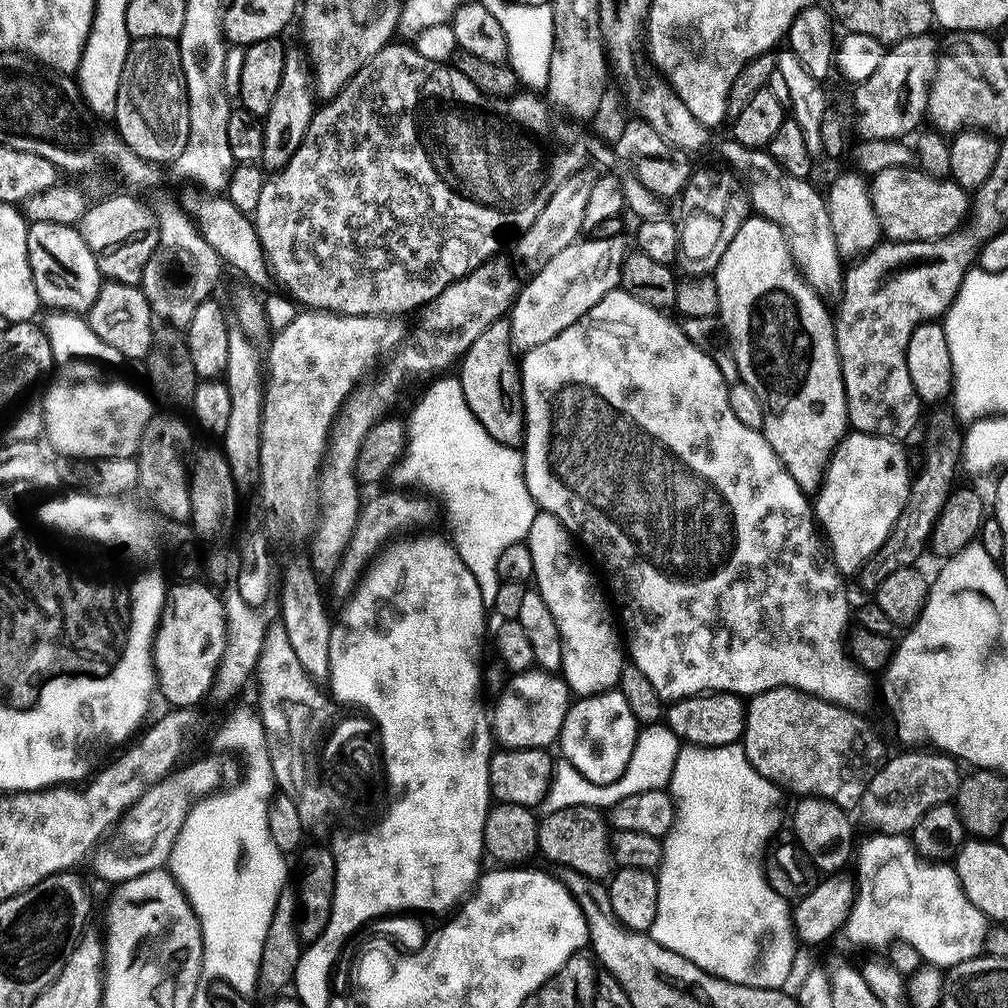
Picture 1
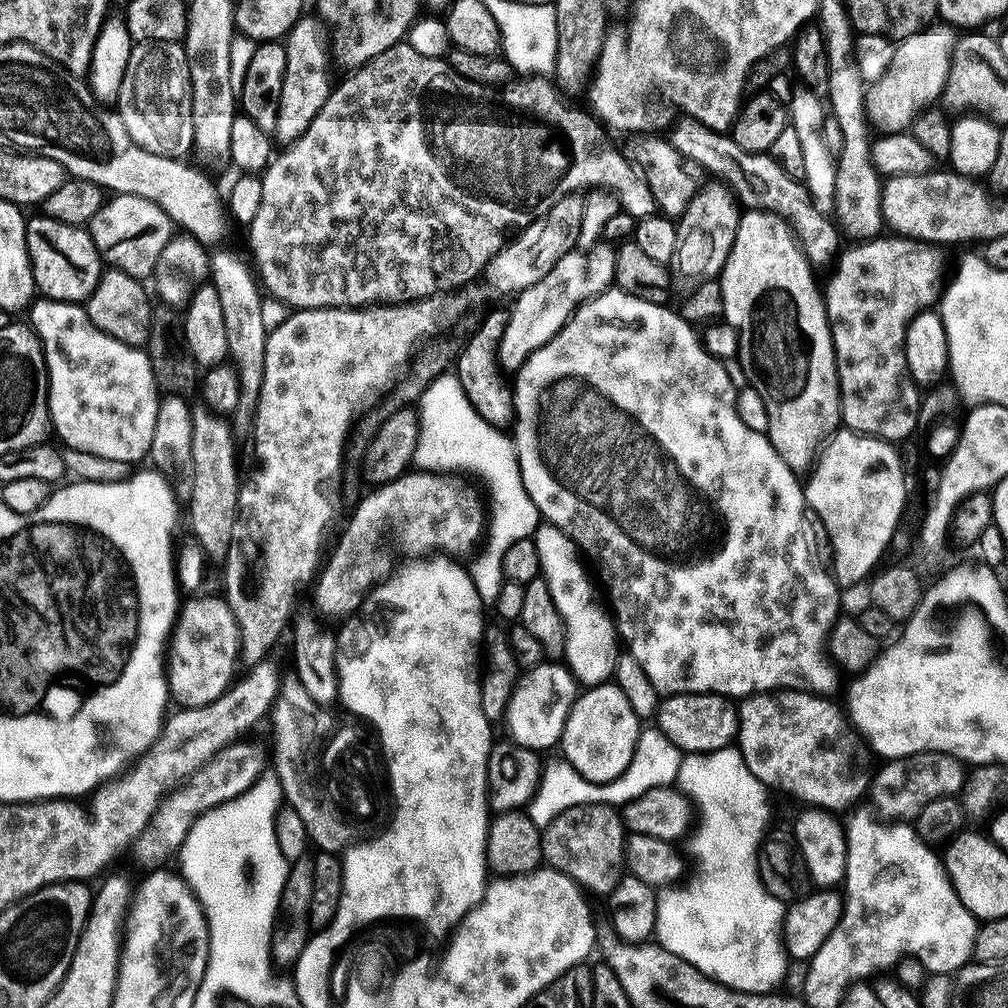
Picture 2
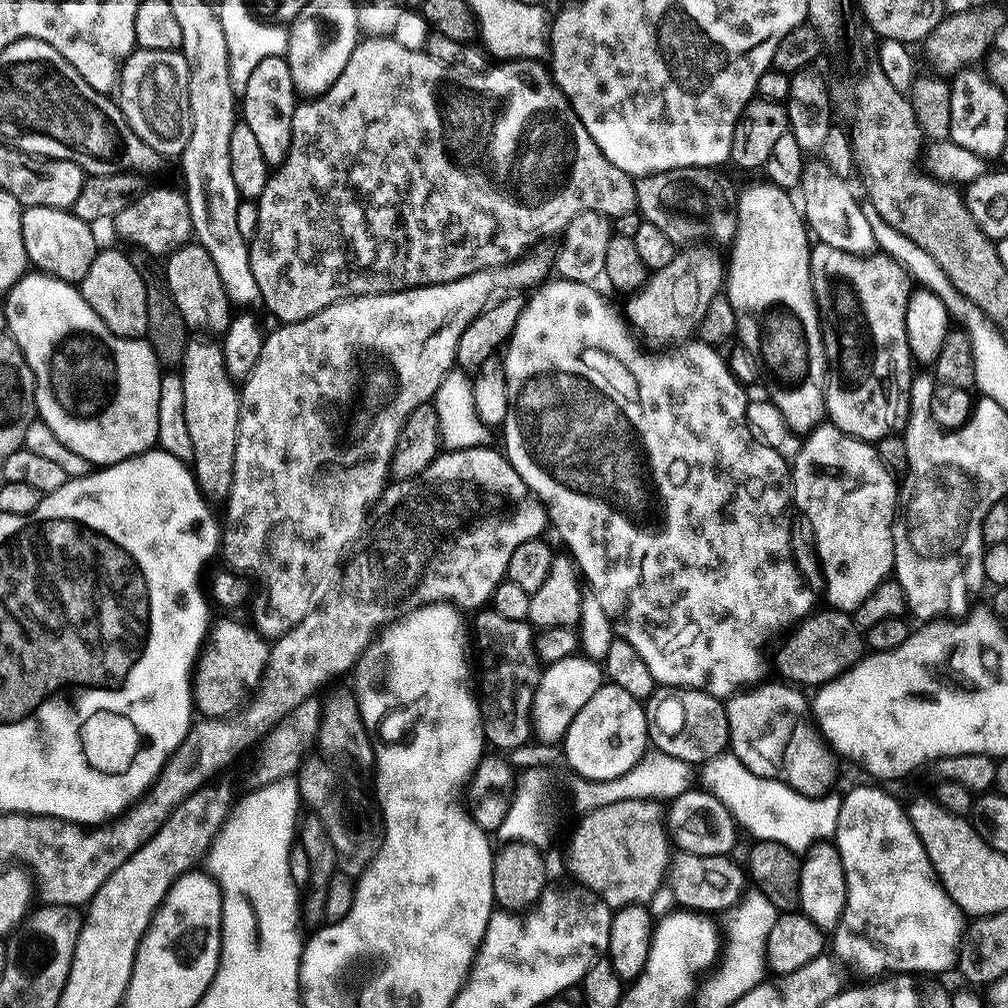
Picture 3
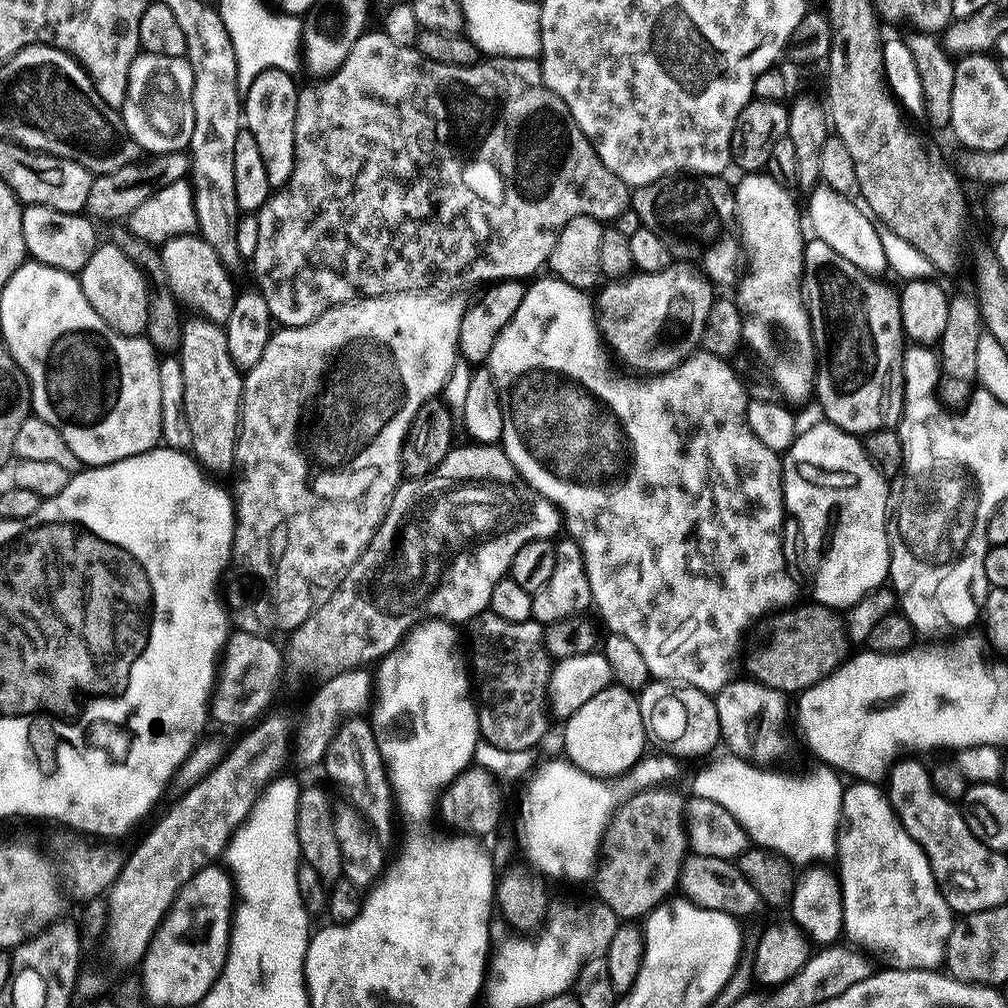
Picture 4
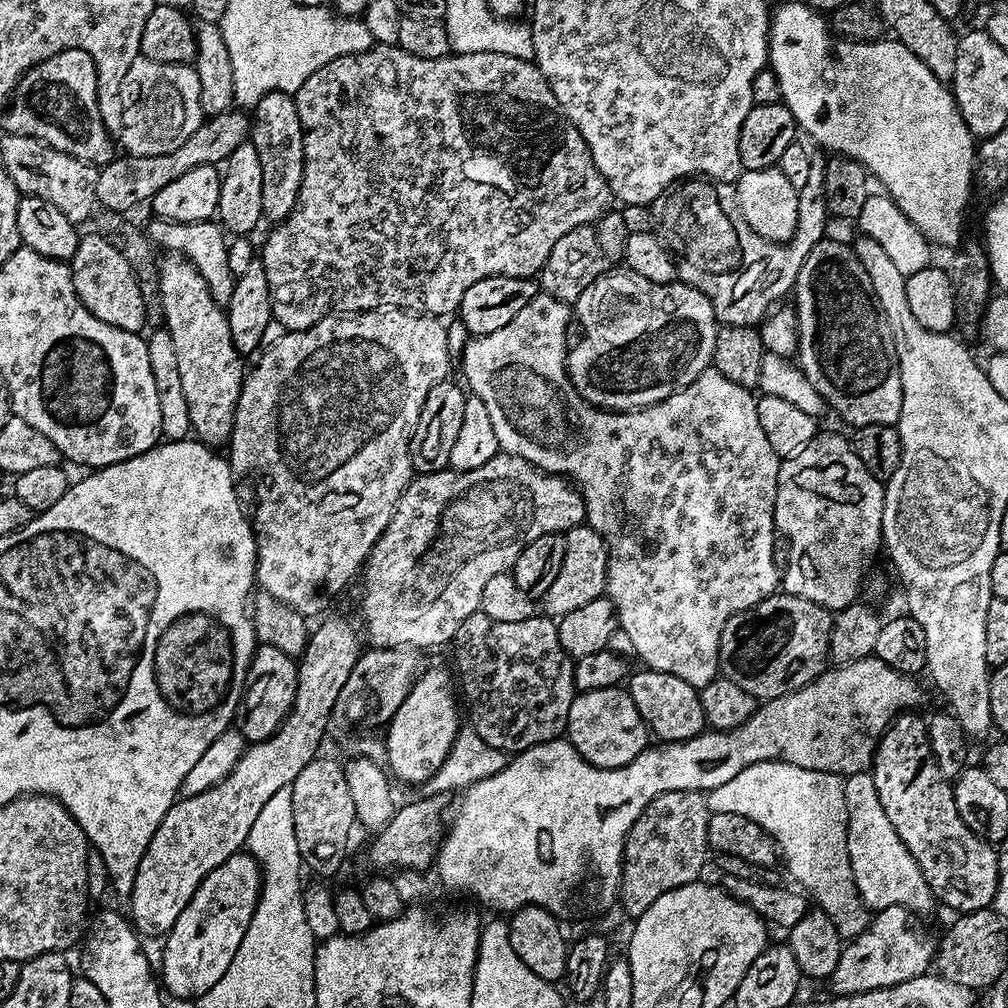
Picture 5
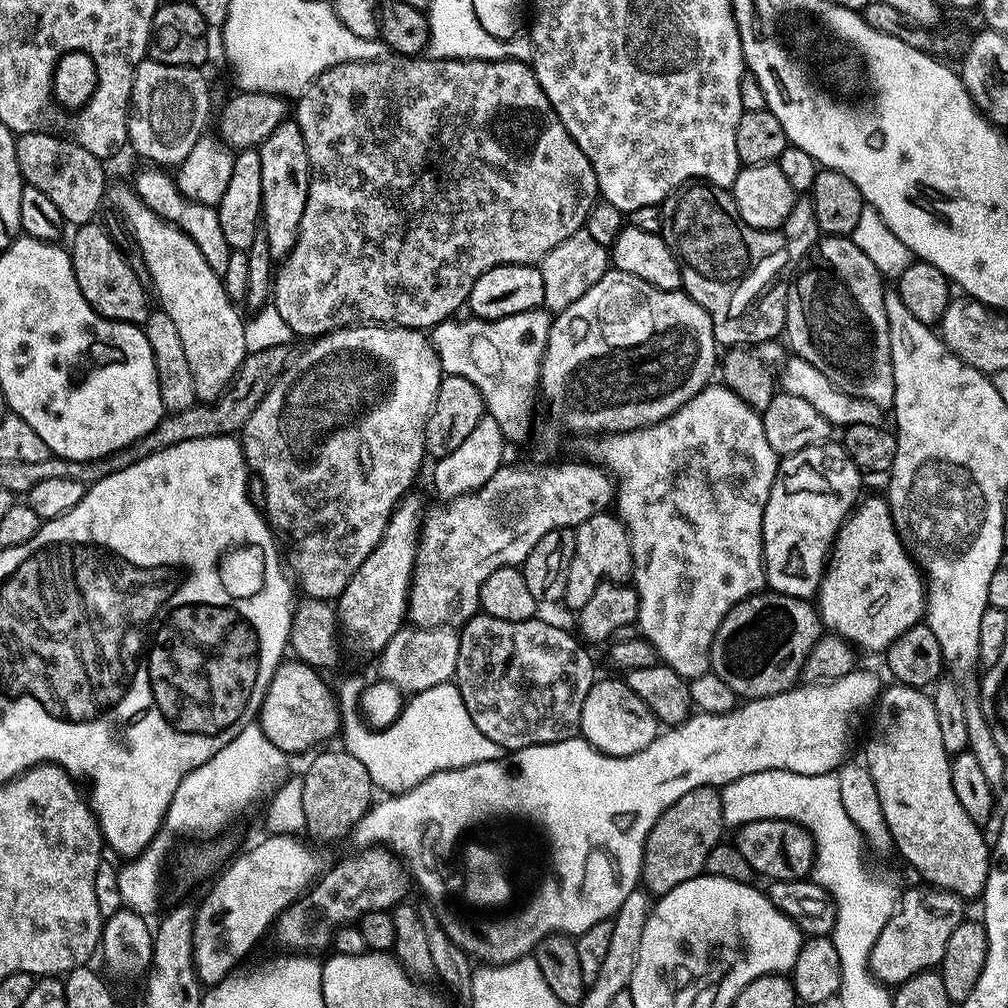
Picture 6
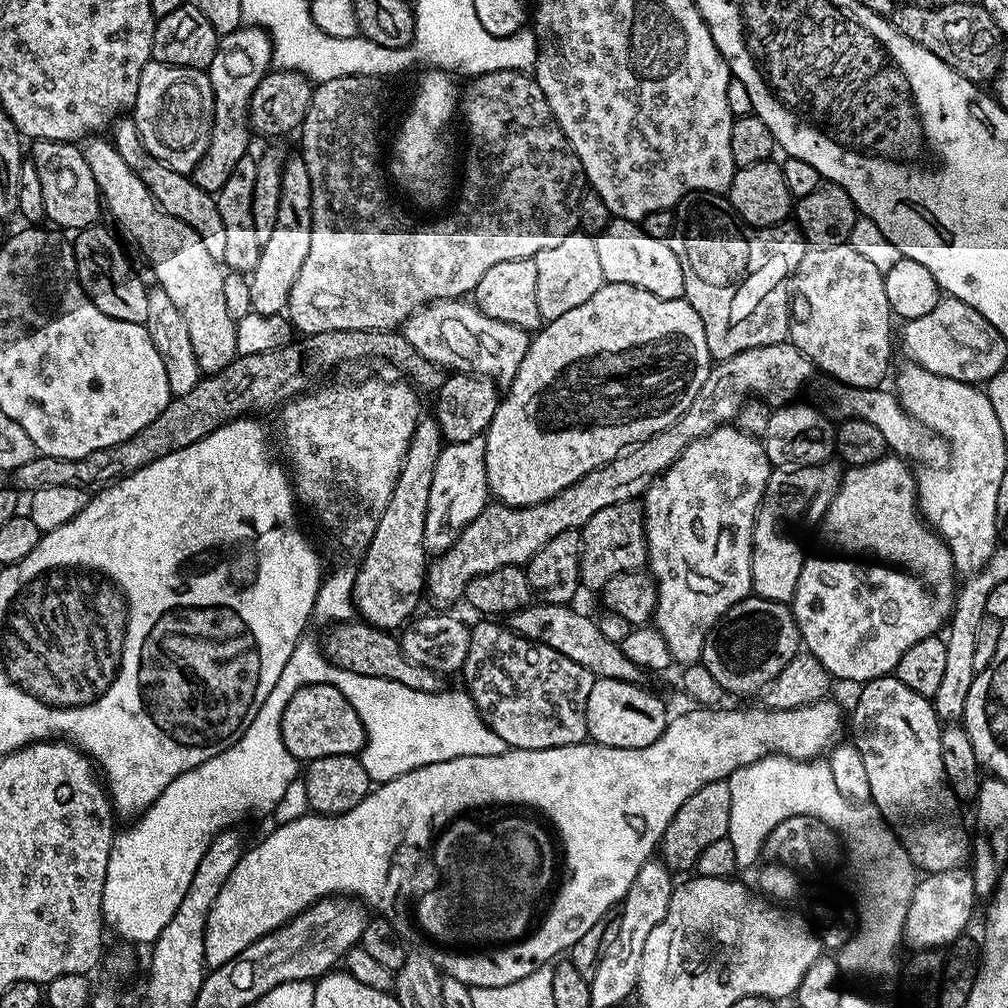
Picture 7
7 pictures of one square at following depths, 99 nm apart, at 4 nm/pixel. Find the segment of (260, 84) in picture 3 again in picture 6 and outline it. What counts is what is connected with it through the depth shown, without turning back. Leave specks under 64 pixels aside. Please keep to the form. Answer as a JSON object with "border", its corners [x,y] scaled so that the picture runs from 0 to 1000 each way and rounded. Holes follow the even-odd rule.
{"border":[[[293,118],[282,119],[256,148],[260,161],[260,232],[266,238],[271,259],[277,260],[286,253],[296,236],[300,212],[306,195],[306,154],[300,129]]]}

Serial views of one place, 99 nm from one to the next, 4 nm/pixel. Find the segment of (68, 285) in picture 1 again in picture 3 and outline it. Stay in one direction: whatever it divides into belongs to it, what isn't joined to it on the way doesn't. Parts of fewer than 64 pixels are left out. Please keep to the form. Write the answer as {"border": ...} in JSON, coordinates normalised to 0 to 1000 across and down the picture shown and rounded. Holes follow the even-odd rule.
{"border":[[[46,204],[24,206],[20,211],[20,219],[24,247],[33,267],[68,280],[85,276],[97,249],[95,234],[91,231],[92,223],[77,217],[70,208]]]}

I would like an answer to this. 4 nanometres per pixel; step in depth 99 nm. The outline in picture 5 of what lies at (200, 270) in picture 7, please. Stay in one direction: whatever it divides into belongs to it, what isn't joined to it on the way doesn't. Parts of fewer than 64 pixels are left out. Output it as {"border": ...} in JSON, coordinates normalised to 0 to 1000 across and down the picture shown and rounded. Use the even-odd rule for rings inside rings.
{"border":[[[182,256],[167,257],[171,258],[159,258],[159,299],[173,339],[173,351],[177,351],[177,372],[181,374],[185,403],[188,403],[190,429],[197,439],[214,446],[230,436],[230,420],[244,364],[238,358],[240,351],[232,343],[232,335],[228,335],[226,311],[212,300],[200,272]]]}

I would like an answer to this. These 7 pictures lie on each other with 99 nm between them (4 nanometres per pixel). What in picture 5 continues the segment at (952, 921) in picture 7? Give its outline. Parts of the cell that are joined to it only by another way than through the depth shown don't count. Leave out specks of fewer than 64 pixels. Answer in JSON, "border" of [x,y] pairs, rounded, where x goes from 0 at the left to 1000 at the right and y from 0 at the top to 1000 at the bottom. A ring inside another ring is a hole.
{"border":[[[881,899],[872,902],[864,914],[864,923],[852,925],[834,939],[831,958],[823,969],[824,983],[831,988],[846,988],[918,967],[926,959],[930,938],[909,918],[909,913],[900,901]]]}

